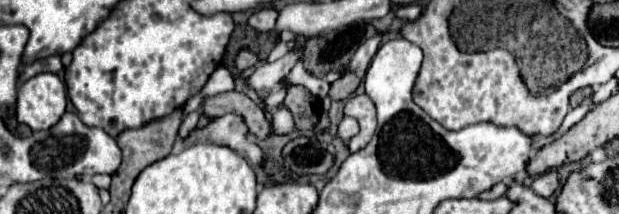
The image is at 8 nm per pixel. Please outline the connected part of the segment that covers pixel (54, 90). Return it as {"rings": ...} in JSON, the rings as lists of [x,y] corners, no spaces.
{"rings":[[[48,72],[36,74],[34,78],[26,80],[18,88],[16,116],[18,116],[18,122],[28,124],[32,130],[48,130],[48,128],[52,128],[60,120],[64,110],[66,110],[66,86],[56,74],[48,74]]]}

